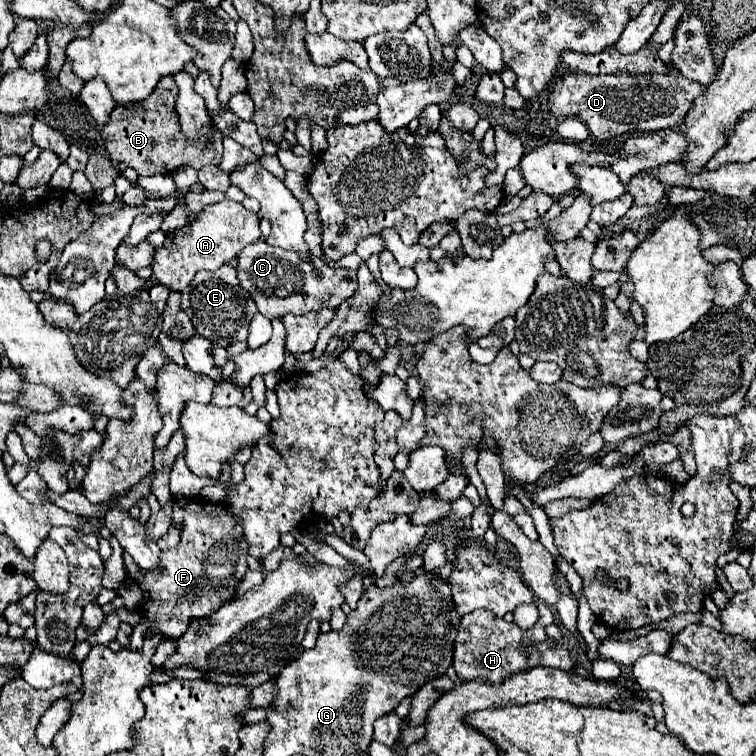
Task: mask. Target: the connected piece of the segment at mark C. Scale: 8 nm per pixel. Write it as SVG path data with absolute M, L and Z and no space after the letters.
M265 240L249 244L239 252L237 258L239 258L237 278L241 286L249 290L259 312L269 320L281 318L289 312L307 314L323 308L335 310L339 308L341 302L345 302L357 290L355 270L343 270L343 268L331 270L329 266L323 266L323 260L313 258L311 254L309 254L309 260L305 260L301 252L273 248Z

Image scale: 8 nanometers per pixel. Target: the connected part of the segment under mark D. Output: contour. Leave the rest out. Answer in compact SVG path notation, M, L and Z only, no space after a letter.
M669 64L669 74L611 74L611 76L591 76L591 74L567 74L555 82L553 90L547 92L549 108L557 116L577 116L599 140L617 138L629 130L665 130L677 128L685 122L687 112L693 108L697 96L705 92L705 86L687 80L677 68Z

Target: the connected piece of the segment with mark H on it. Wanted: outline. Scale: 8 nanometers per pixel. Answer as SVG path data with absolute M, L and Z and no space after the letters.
M549 608L541 610L539 622L531 630L521 630L515 622L505 622L495 614L489 614L489 610L475 610L465 614L459 624L453 654L453 666L457 670L457 676L463 682L481 680L489 682L491 686L499 686L505 678L519 674L521 670L531 670L533 666L549 666L571 672L573 658L569 650L563 644L555 644L545 632L551 622L553 618Z

